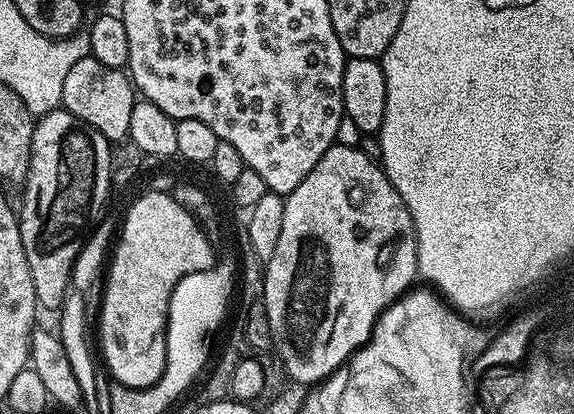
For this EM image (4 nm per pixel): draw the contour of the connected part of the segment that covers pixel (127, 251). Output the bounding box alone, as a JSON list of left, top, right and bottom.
[99,193,217,387]

